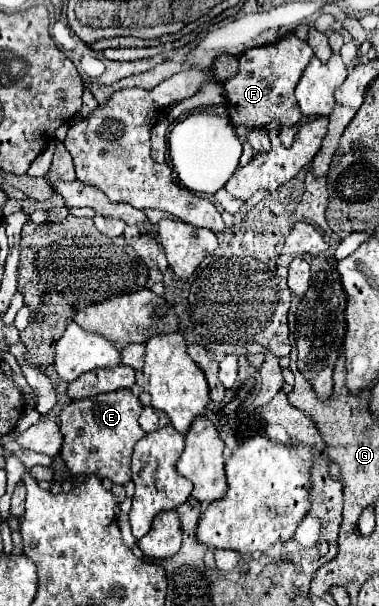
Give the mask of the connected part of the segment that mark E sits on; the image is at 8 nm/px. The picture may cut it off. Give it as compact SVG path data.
M130 390L98 394L94 398L72 400L60 414L60 430L64 444L60 450L72 474L96 474L114 484L130 482L130 456L134 444L146 434L138 424L142 404Z

